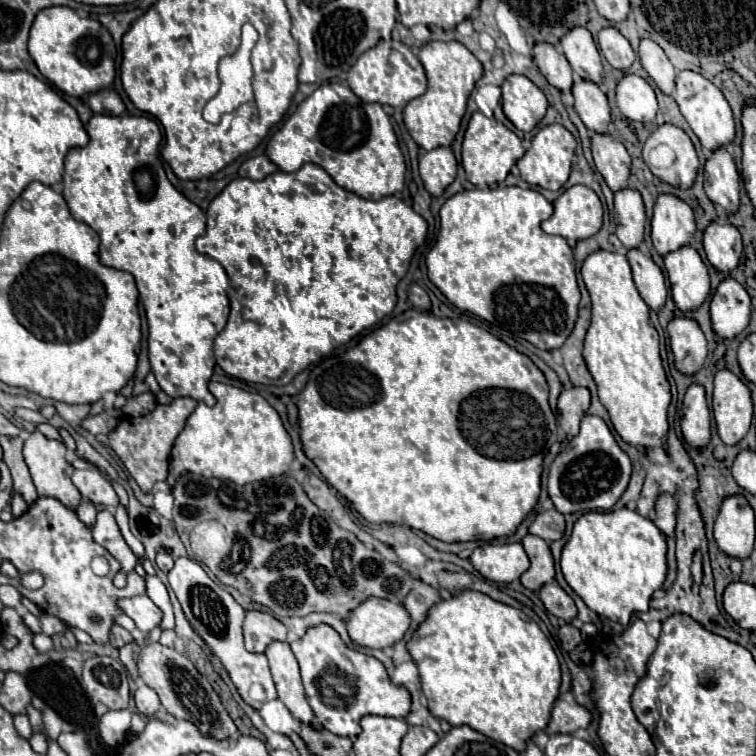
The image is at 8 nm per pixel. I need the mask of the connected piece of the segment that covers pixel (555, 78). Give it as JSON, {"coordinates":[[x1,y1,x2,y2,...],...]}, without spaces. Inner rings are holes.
{"coordinates":[[544,41,534,43,532,59,550,85,554,85,562,91,572,87,572,81,574,81,572,67,570,67,568,59,552,43,544,43]]}

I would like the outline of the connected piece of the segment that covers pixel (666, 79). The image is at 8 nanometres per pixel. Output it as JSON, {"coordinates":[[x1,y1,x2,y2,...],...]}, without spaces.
{"coordinates":[[642,39,640,47,638,47,638,57,640,57,642,67,654,79,654,83,662,89,662,93,672,95,676,69,672,67,672,63,666,57,666,53,662,51,662,47,658,43,654,43,652,39]]}

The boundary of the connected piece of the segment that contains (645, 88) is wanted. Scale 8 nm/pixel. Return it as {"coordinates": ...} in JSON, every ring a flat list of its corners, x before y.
{"coordinates":[[626,73,616,87,616,103,630,121,648,123,656,117,658,101,650,83,634,73]]}

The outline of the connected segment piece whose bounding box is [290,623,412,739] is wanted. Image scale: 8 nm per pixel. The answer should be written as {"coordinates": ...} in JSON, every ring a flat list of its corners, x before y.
{"coordinates":[[320,623,308,627,300,639,290,643,290,647,300,663,306,699,314,711,314,717,330,733,356,739,360,733,360,719,364,715,386,715,404,719,410,713,410,691,392,683,380,659,348,647,332,625]]}

